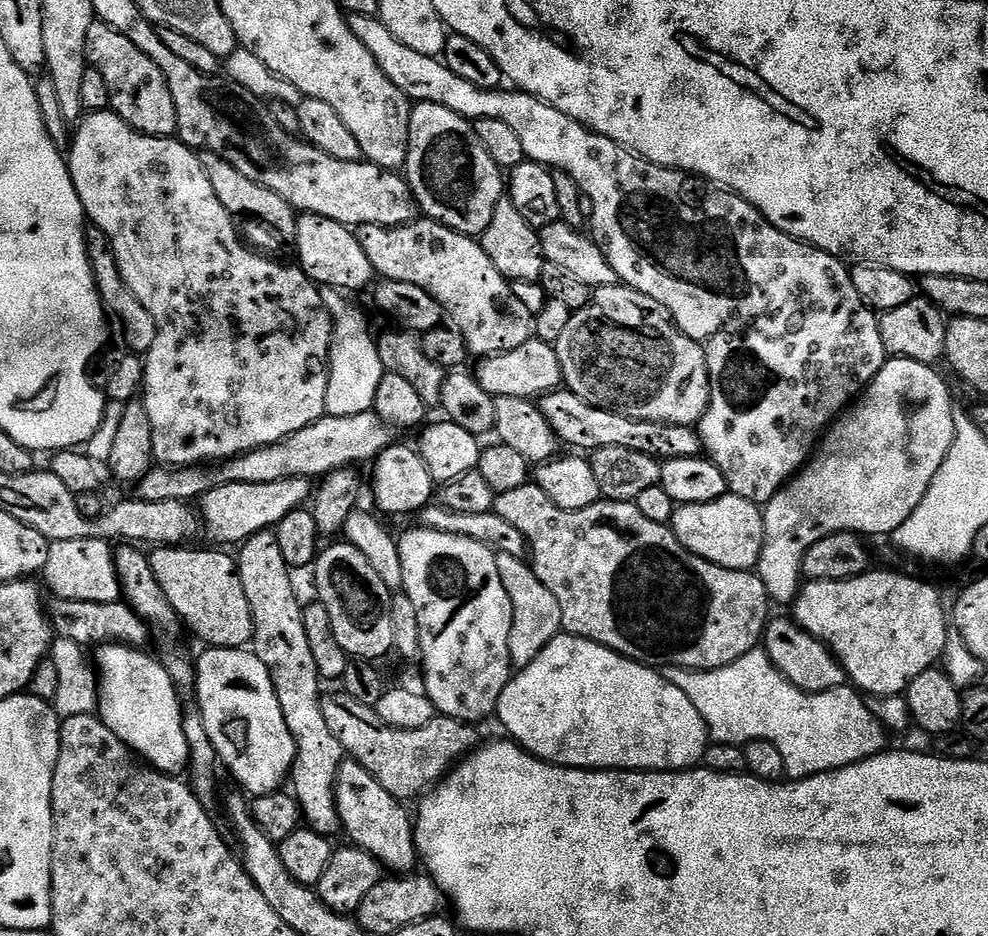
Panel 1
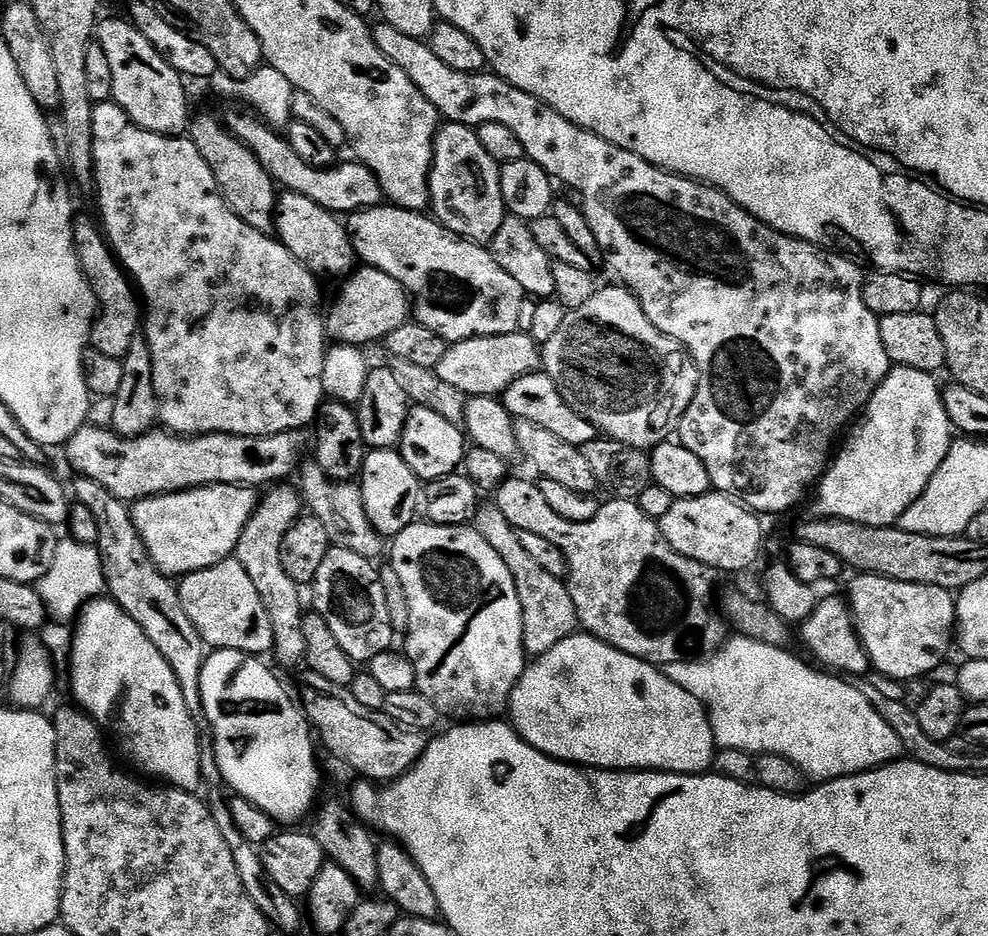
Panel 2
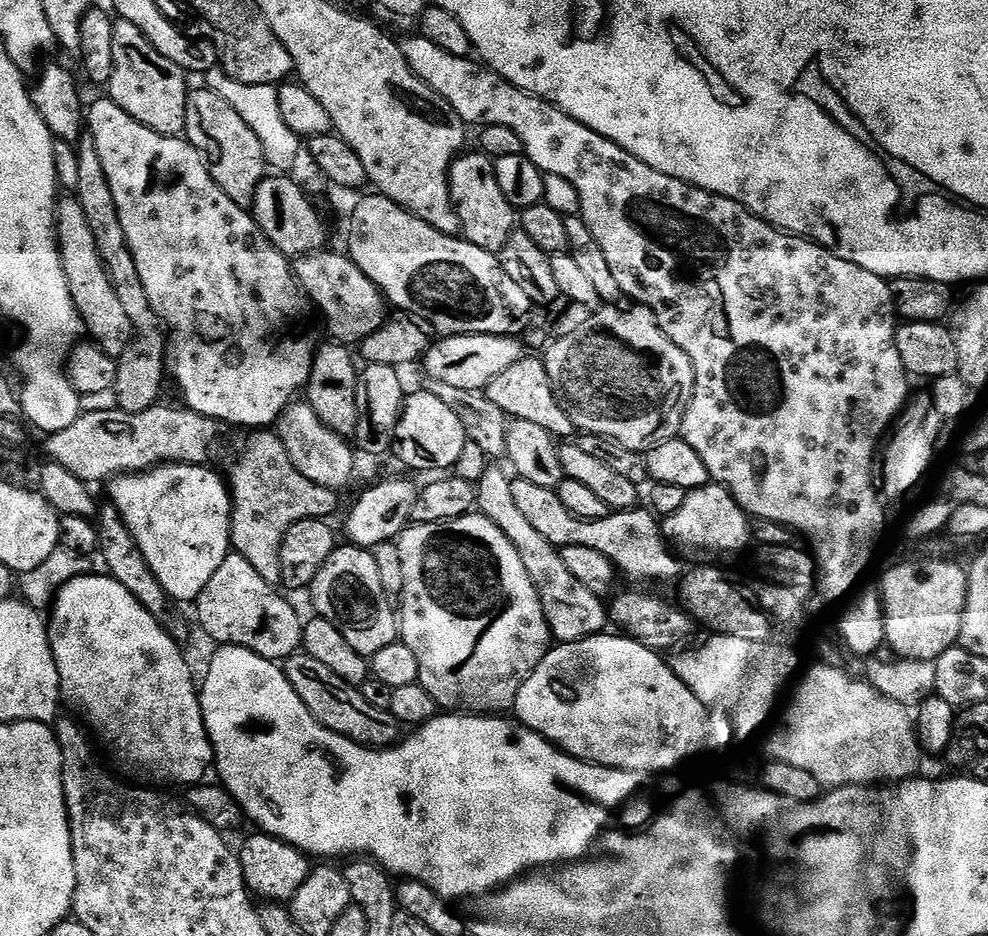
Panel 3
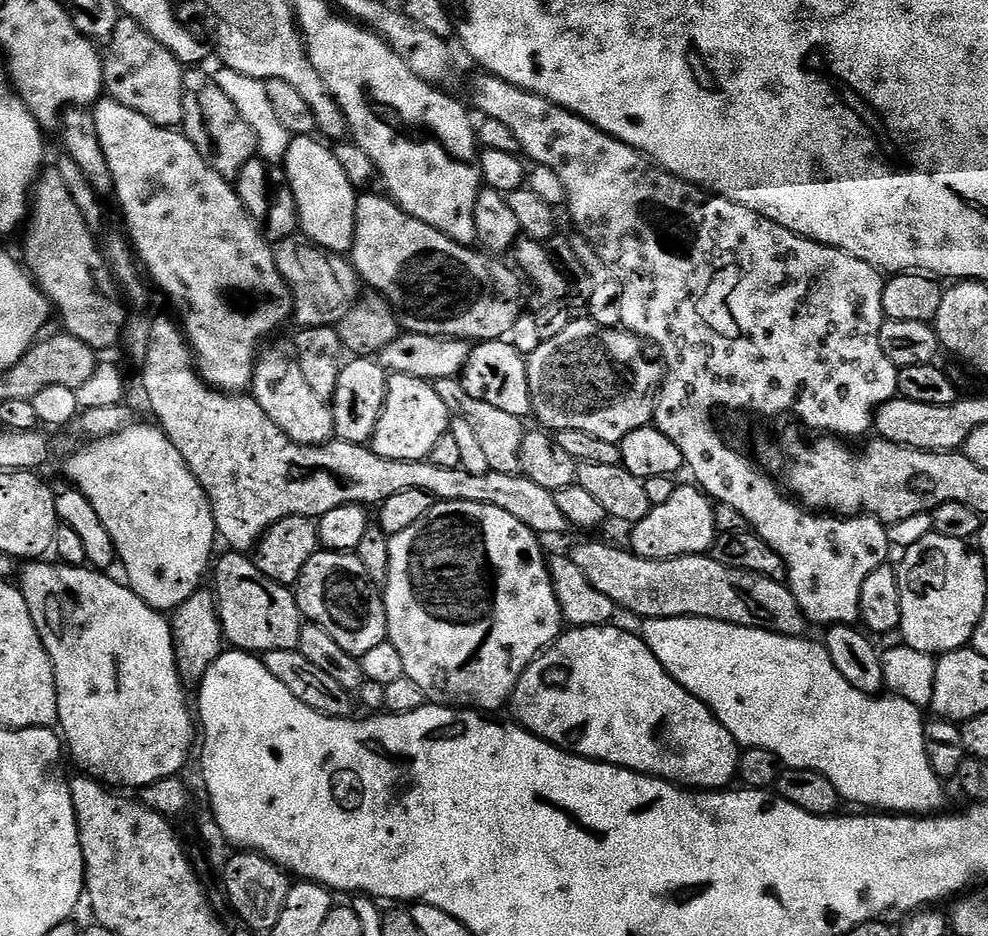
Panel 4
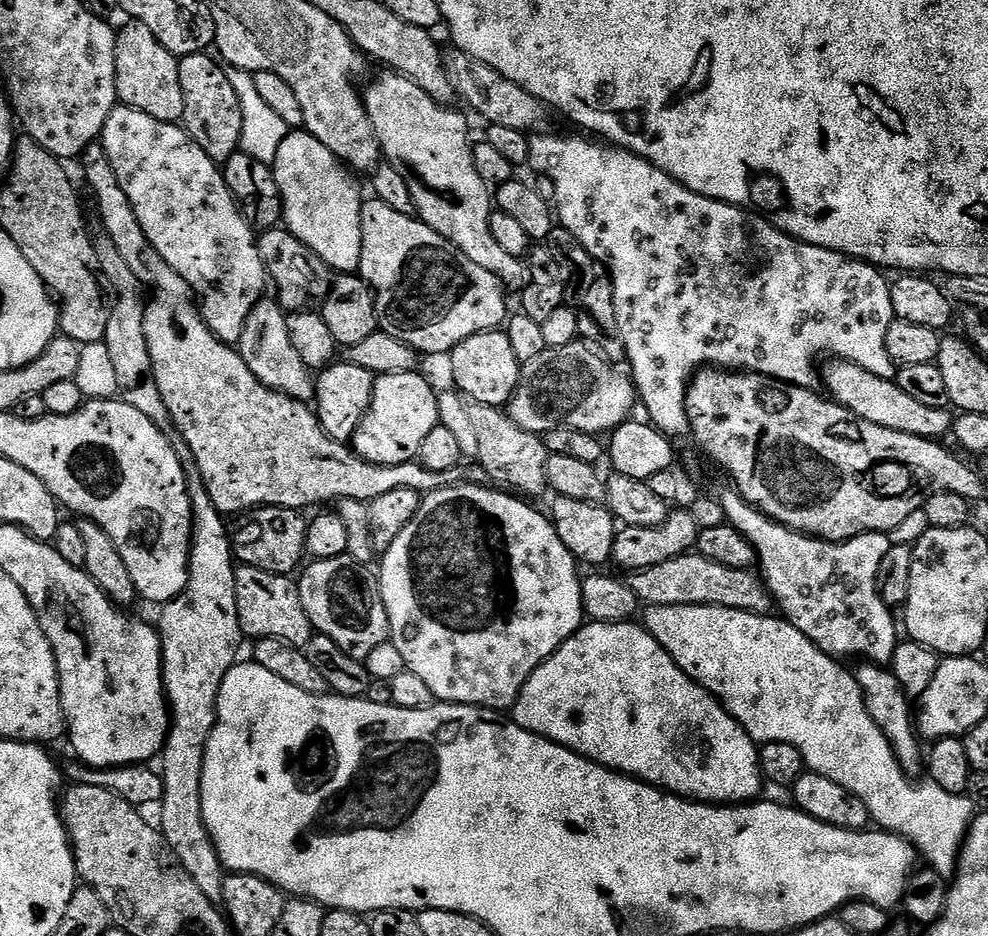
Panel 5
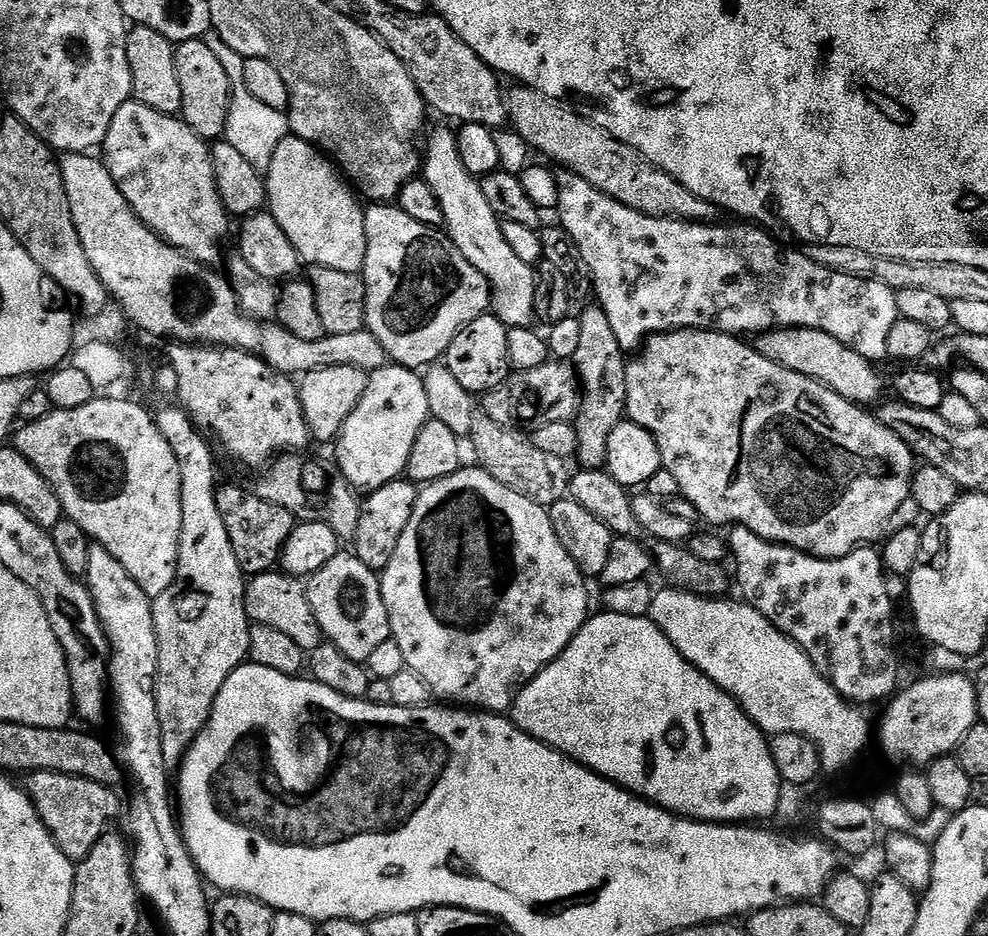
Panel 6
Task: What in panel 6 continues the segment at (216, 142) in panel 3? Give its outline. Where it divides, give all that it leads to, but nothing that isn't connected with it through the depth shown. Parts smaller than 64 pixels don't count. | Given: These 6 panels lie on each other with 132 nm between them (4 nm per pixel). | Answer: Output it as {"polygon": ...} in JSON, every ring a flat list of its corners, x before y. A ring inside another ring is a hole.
{"polygon":[[187,40,175,45,174,70,178,70,178,86,182,86,182,110,179,115,185,124,205,142,215,142,223,137,232,105,232,83,225,68,202,40]]}

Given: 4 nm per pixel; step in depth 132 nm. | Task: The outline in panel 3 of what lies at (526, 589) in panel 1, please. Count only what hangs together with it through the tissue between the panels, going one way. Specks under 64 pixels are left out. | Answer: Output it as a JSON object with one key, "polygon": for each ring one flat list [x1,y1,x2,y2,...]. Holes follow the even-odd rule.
{"polygon":[[492,468,475,481,476,508,481,516,485,516,502,530,508,541,518,552,522,566,526,566,526,574,530,574,532,584,536,587,536,596,540,599,540,609,548,623,551,639,556,642,581,640,583,636,594,636,605,631,606,608,600,605,601,597,590,591,562,562,557,545,550,543,530,522,526,522,526,514,518,510,512,497,509,477,504,477,498,469]]}

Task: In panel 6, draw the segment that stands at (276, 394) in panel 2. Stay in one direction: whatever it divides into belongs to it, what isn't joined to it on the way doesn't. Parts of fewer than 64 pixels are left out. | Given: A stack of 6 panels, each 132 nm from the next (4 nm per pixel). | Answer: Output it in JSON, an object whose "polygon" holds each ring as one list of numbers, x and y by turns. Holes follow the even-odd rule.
{"polygon":[[126,103,118,114,114,114,114,122,110,122,110,130,102,145,102,159,110,170,110,178,114,178,118,190,122,190,122,198,130,202,134,214,147,228,201,264,212,266,217,263,215,260,220,256,220,247,228,236,230,217,214,182,209,145,194,134,183,119,158,114,158,110,150,110,150,106,145,104]]}

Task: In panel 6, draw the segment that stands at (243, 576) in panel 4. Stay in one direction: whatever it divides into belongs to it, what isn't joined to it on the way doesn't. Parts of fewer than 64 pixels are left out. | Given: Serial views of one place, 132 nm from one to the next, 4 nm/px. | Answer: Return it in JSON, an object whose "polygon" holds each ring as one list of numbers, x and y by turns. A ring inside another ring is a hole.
{"polygon":[[280,570,251,577,244,590,244,605,252,624,274,626,274,630,294,638,294,642,298,642,305,654,313,652,324,640,324,632,318,626,318,618,314,618,314,610,310,610,307,587,297,577]]}

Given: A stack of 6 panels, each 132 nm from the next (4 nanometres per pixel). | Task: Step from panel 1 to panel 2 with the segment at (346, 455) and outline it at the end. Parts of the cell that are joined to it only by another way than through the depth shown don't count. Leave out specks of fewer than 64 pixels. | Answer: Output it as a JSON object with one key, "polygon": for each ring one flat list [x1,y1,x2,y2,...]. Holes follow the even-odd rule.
{"polygon":[[79,428,68,439,66,451,73,473,106,486,114,498,125,502,146,500,149,496,162,496,165,492,183,492,189,488,205,488,207,484,238,484,245,488,263,489,284,482,288,475,301,467,304,447,310,444,307,431,279,432,273,436,239,436,238,434,206,434,182,437,167,430,153,430,145,436,119,436,111,428]]}

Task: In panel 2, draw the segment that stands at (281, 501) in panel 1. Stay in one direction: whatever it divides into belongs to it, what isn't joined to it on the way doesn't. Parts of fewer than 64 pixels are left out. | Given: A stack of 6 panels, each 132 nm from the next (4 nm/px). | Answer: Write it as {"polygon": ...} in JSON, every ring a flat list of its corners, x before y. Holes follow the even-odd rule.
{"polygon":[[207,484,205,488,149,496,146,500,135,501,130,511,154,566,169,578,183,578,229,559,235,553,238,538,242,538,242,530,254,514,257,503,255,488]]}

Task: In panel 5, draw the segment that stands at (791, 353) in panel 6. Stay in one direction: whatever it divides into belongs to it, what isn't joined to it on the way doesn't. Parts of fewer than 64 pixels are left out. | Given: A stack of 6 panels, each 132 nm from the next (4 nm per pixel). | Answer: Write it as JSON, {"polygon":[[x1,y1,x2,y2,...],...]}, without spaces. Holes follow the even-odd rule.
{"polygon":[[825,359,822,364,822,384,828,387,827,395,837,404,858,414,858,418,866,418,866,422,874,422,874,426,886,426,886,430,898,430,902,434,914,434,927,440,944,438,940,437,944,435,947,437,952,431,954,416,948,408,919,404,896,385,895,379,878,378,878,374,870,374,854,362]]}

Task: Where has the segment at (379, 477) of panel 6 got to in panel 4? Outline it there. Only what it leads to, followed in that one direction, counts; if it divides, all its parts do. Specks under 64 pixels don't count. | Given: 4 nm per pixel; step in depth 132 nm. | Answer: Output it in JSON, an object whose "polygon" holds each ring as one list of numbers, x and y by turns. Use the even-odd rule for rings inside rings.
{"polygon":[[410,374,389,375,388,397,370,441,373,452,387,460,427,460,438,446,438,438,449,430,450,413,446,402,438,398,435,383,410,378]]}

